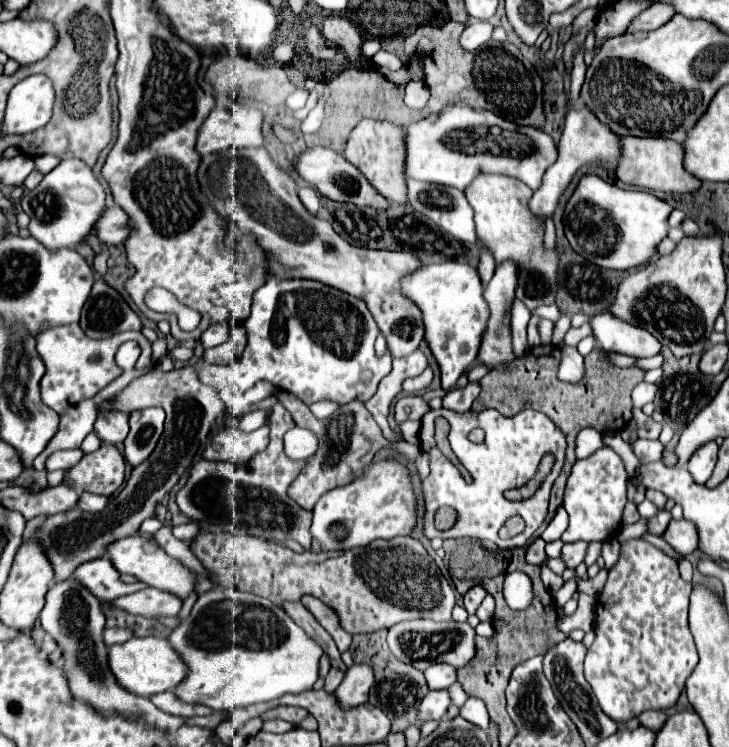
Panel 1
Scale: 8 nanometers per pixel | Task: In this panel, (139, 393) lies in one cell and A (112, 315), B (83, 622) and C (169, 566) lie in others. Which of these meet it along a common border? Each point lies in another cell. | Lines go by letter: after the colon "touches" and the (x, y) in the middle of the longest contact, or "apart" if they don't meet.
A: apart
B: touches (62, 580)
C: touches (117, 539)

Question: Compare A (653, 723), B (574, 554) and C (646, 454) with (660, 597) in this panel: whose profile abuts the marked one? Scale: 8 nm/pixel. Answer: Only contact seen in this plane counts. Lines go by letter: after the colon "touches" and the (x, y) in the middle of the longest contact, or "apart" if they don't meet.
A: touches (650, 710)
B: apart
C: apart

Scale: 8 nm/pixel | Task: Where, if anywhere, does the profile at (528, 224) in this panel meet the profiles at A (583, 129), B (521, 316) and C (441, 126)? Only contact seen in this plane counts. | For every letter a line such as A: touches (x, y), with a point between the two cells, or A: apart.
A: touches (528, 206)
B: touches (523, 304)
C: touches (501, 173)

